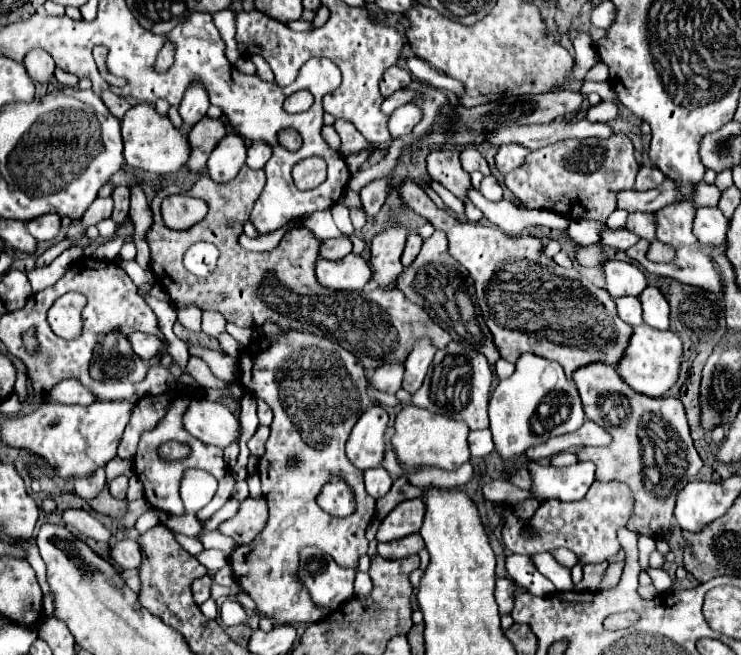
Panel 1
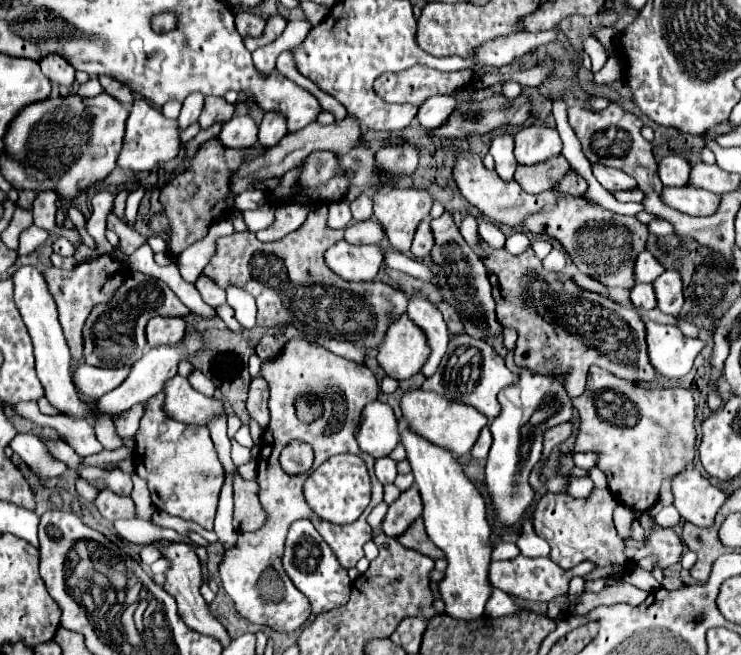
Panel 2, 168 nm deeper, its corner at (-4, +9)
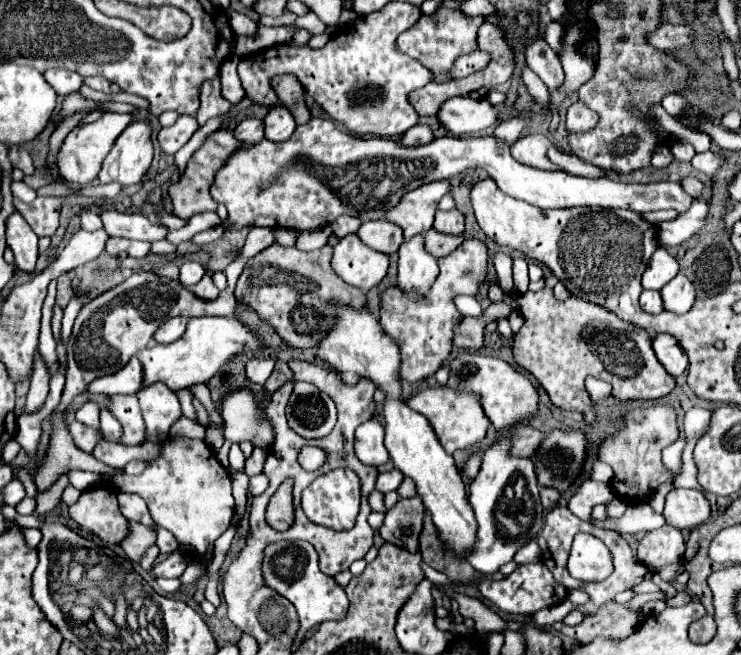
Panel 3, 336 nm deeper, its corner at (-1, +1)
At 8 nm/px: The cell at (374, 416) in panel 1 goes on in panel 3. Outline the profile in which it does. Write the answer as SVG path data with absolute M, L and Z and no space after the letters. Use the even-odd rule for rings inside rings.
M372 418L364 424L360 424L360 428L356 430L356 456L370 466L380 466L386 464L388 458L388 450L384 446L384 426Z

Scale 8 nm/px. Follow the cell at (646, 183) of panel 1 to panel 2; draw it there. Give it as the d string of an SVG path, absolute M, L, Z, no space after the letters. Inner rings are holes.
M671 154L659 162L657 174L665 186L685 186L689 178L689 162Z

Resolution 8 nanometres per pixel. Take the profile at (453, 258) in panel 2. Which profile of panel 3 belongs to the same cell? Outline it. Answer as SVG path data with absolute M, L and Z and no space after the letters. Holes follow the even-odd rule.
M436 210L434 228L442 234L462 234L464 232L464 214L460 210Z

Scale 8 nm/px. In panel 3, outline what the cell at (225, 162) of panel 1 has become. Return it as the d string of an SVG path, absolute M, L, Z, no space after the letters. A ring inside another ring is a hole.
M246 118L234 130L236 140L246 144L256 144L264 138L264 122L260 118Z

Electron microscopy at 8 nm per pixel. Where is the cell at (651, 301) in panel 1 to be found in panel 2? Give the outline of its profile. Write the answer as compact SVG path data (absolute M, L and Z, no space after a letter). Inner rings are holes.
M665 270L655 282L653 290L657 296L657 308L663 314L677 316L681 306L683 306L683 286L681 286L681 276L675 270Z

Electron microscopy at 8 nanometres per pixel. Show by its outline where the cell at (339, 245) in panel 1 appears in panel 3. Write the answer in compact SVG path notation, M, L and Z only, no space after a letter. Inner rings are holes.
M388 220L364 222L358 230L358 236L366 246L370 246L378 252L384 252L384 254L394 254L404 240L402 228Z

